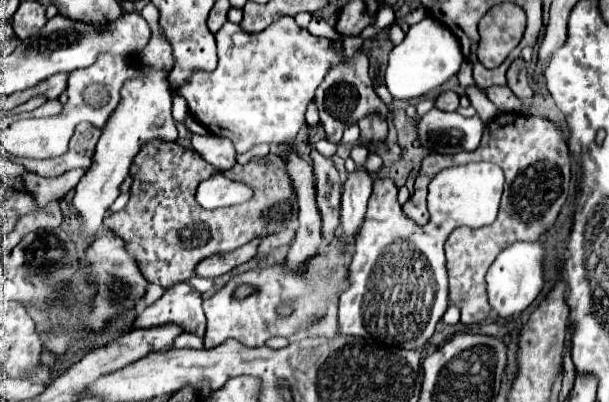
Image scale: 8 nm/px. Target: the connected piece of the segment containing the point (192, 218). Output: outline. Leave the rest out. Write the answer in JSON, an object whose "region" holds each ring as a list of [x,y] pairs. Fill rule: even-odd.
{"region":[[[155,139],[145,143],[135,155],[129,173],[133,177],[131,199],[125,209],[105,217],[103,225],[127,241],[127,251],[135,257],[143,277],[163,289],[189,281],[199,261],[279,231],[291,219],[297,203],[285,161],[277,155],[255,157],[247,165],[235,165],[225,171],[223,175],[229,179],[253,187],[255,195],[249,203],[215,211],[207,211],[195,201],[197,185],[211,177],[215,169],[197,151],[183,149],[175,141]]]}

